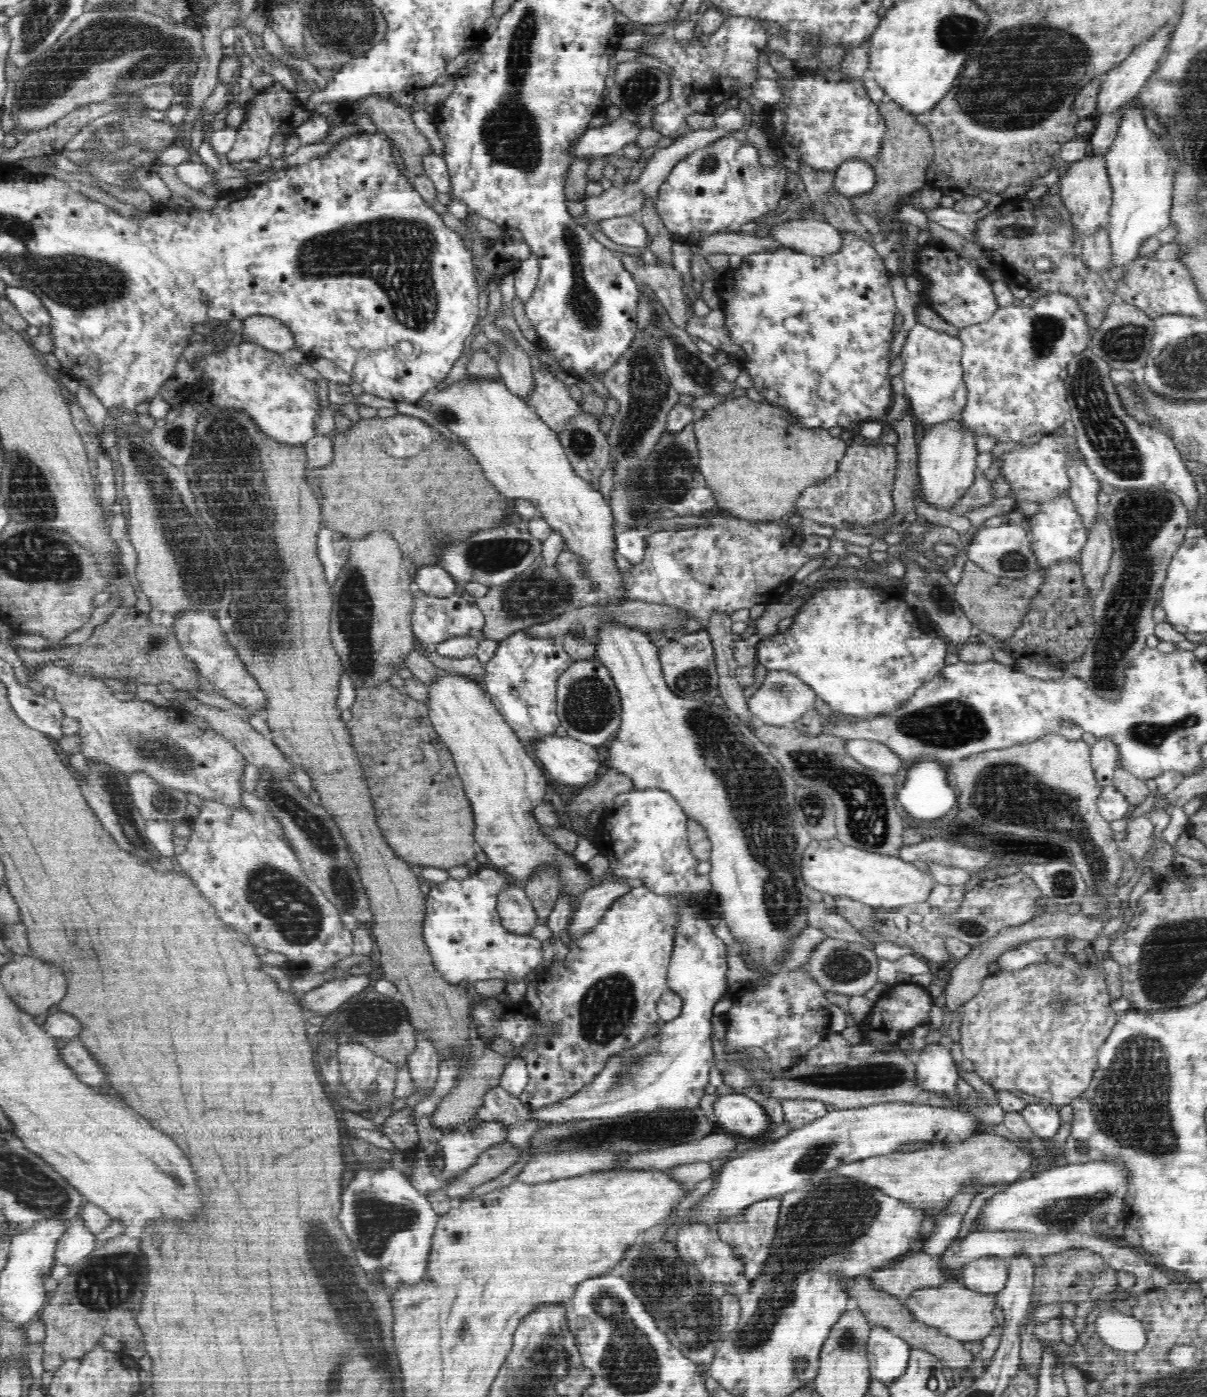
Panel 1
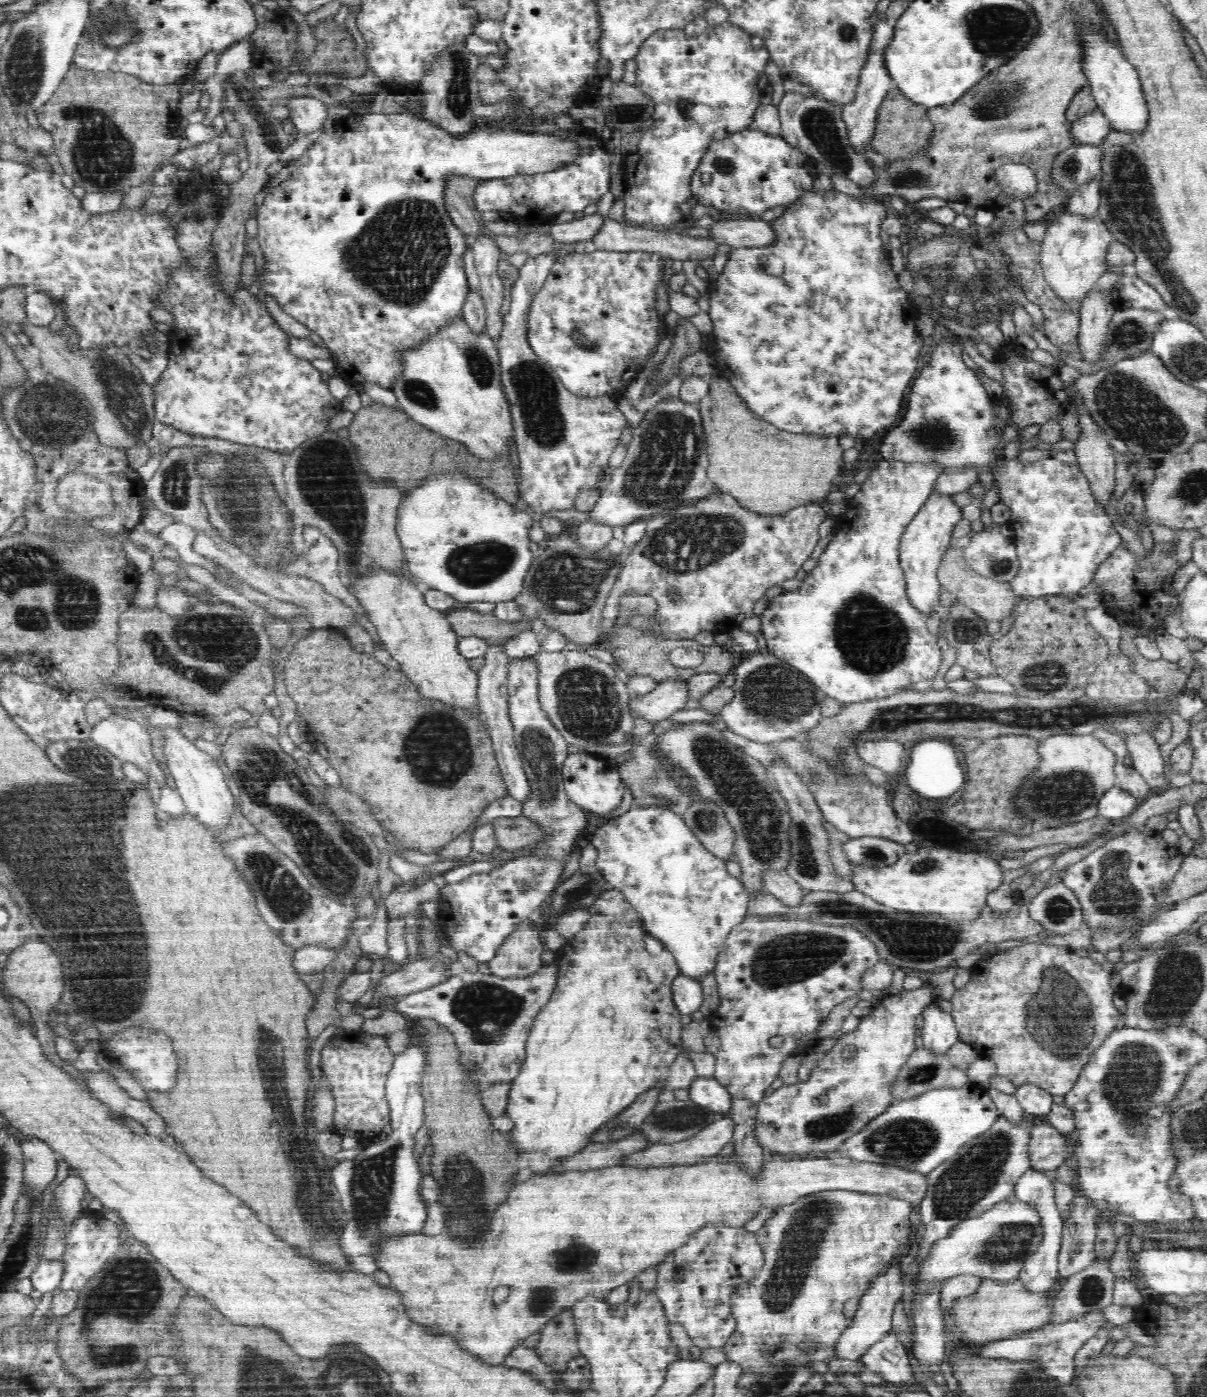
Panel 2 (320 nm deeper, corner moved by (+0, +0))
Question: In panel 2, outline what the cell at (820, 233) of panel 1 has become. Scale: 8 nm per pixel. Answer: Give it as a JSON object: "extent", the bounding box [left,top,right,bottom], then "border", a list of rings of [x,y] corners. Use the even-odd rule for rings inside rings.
{"extent":[708,217,779,249],"border":[[[758,217],[718,220],[708,232],[718,245],[726,244],[734,249],[773,246],[779,239],[773,226]]]}

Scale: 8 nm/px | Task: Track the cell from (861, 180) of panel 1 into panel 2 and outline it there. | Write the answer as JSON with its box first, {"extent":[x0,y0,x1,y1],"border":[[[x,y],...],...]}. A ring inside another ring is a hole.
{"extent":[842,21,895,156],"border":[[[880,21],[877,24],[877,28],[874,29],[874,42],[872,42],[872,52],[866,60],[866,64],[860,71],[860,80],[858,82],[858,90],[856,90],[856,98],[842,106],[842,119],[846,123],[846,129],[848,129],[848,137],[850,137],[850,145],[864,156],[862,150],[864,146],[868,146],[870,139],[875,131],[876,117],[880,103],[884,100],[884,97],[888,94],[888,91],[895,86],[894,81],[890,78],[890,75],[886,72],[886,67],[883,66],[883,49],[886,48],[887,42],[894,36],[895,27],[888,22]]]}

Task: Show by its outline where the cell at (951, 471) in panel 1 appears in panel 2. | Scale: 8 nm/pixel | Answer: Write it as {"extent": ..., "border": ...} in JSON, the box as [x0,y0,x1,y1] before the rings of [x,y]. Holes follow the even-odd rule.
{"extent":[899,490,962,617],"border":[[[932,490],[922,509],[911,518],[910,524],[906,526],[899,544],[899,563],[904,571],[906,594],[914,607],[920,609],[926,617],[934,611],[943,613],[943,608],[939,605],[942,588],[936,572],[951,544],[954,525],[962,519],[962,508],[953,502],[952,495],[952,493]]]}

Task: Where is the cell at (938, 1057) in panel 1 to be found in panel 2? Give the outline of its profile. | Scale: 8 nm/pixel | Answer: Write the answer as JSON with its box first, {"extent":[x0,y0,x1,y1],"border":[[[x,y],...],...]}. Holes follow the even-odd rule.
{"extent":[920,1000,959,1054],"border":[[[936,1000],[923,1011],[923,1026],[920,1029],[923,1048],[933,1054],[947,1054],[953,1044],[959,1041],[951,1013],[942,1011]]]}

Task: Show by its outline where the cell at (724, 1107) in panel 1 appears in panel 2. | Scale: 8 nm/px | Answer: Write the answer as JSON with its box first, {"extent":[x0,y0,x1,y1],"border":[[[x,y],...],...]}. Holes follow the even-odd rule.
{"extent":[687,1076,732,1117],"border":[[[714,1076],[696,1077],[687,1089],[691,1104],[709,1108],[718,1117],[728,1116],[732,1112],[732,1095]]]}

